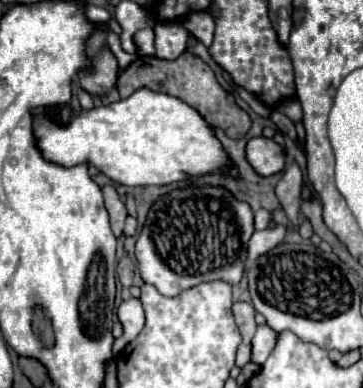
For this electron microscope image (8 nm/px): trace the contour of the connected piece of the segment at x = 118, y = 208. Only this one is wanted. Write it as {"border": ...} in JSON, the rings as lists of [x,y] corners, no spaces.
{"border":[[[112,184],[104,186],[102,192],[104,192],[104,204],[106,204],[106,210],[108,210],[108,214],[110,214],[110,226],[112,226],[114,234],[120,236],[122,230],[124,230],[126,214],[128,214],[128,212],[126,212],[126,206],[124,206],[124,202],[120,200],[120,196],[118,196],[118,192],[114,190]]]}

